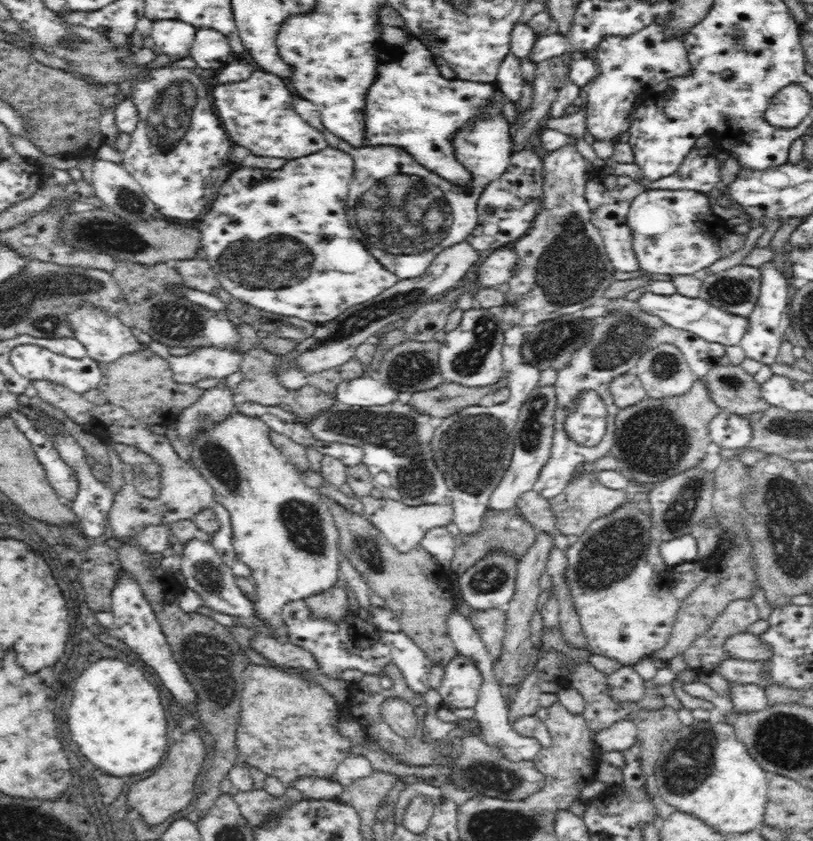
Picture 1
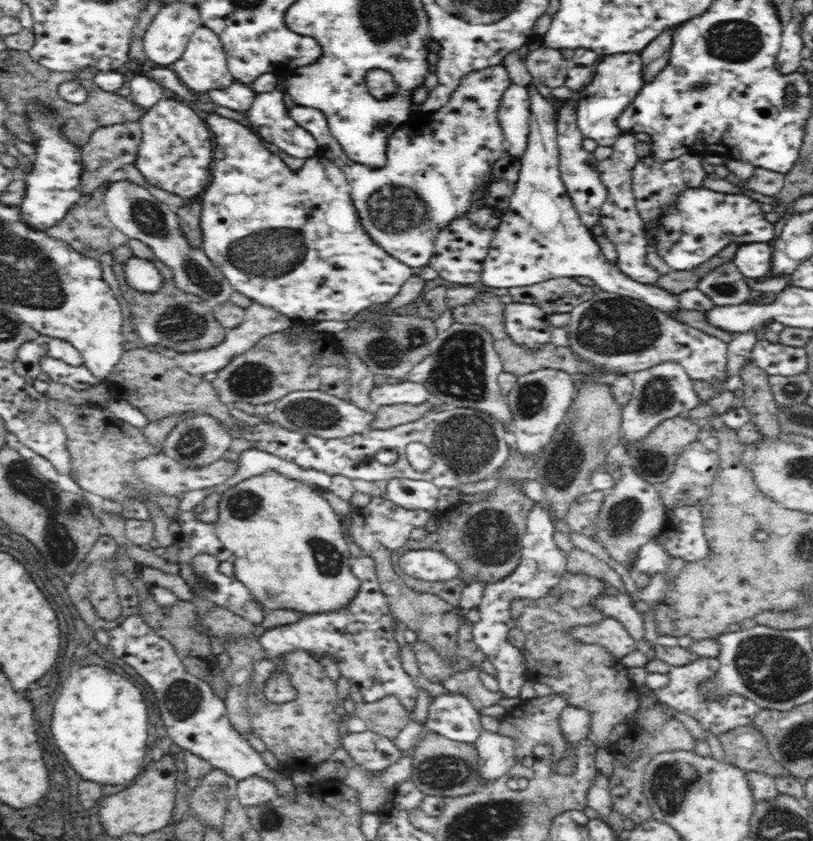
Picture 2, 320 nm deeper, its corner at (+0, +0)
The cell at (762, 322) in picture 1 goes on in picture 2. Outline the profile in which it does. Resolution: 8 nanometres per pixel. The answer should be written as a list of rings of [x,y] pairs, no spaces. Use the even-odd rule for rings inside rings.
[[[744,243],[731,261],[745,277],[764,280],[770,276],[772,253],[771,243]]]

